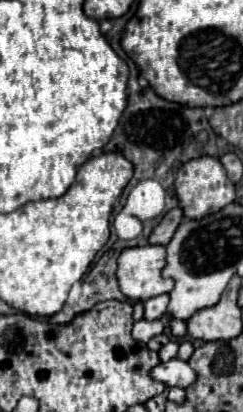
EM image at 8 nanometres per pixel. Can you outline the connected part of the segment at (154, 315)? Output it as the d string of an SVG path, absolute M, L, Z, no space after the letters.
M161 294L161 296L155 296L155 298L149 298L145 302L145 320L161 320L165 310L167 310L167 304L169 304L169 294Z

